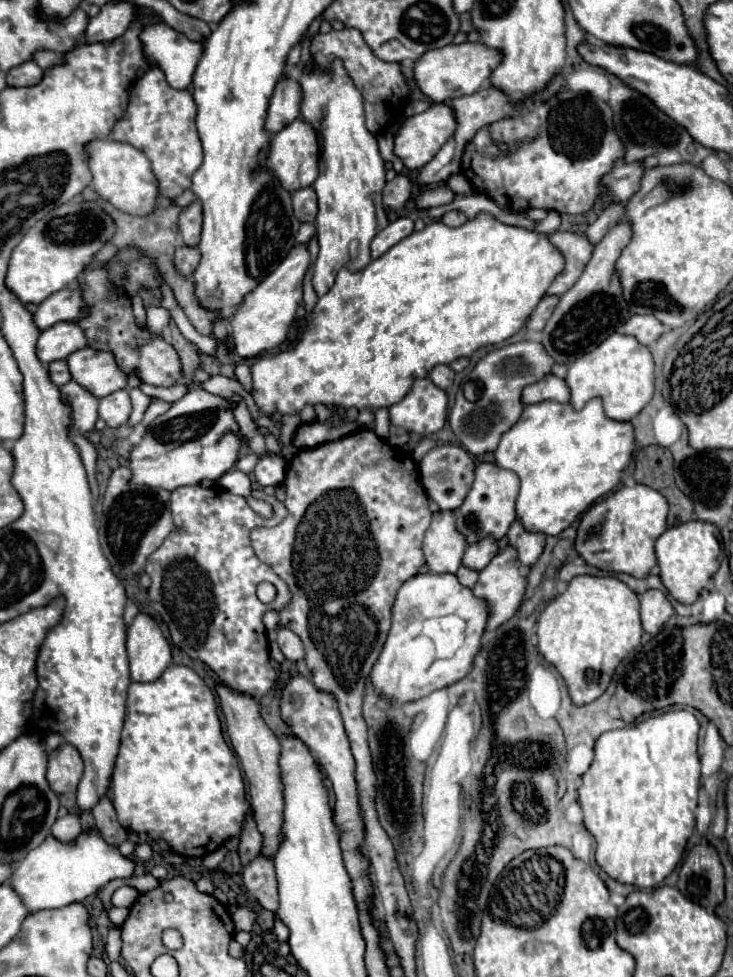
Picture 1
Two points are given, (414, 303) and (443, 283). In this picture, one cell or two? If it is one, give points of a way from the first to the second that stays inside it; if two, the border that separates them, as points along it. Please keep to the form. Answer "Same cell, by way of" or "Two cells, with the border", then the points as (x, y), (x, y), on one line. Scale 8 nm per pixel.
Same cell, by way of (428, 294)

